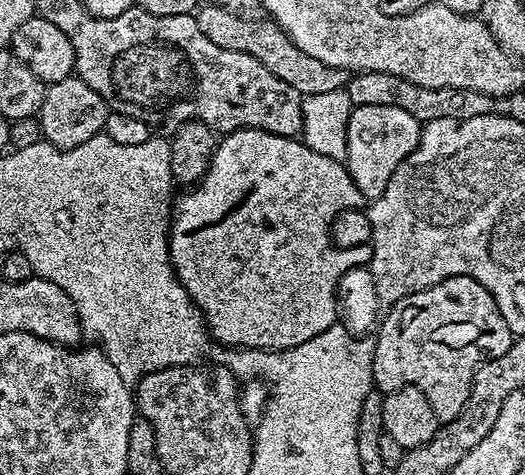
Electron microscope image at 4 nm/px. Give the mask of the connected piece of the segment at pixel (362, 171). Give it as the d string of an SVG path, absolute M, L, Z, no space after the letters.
M390 104L353 106L350 124L346 128L346 156L348 175L354 180L358 192L368 200L382 196L394 168L414 152L420 139L422 123L410 112Z

